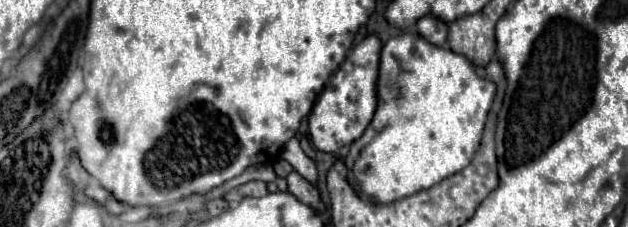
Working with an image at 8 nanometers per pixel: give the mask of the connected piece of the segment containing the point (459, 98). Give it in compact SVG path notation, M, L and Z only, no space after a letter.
M399 32L391 36L383 44L379 60L377 110L363 134L363 138L369 138L369 142L353 166L353 176L359 182L359 190L373 202L387 204L431 188L443 178L463 170L479 148L495 90L495 84L479 76L475 64L467 56L429 44L415 32Z

